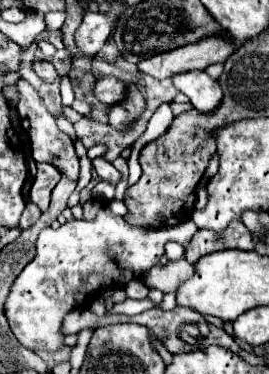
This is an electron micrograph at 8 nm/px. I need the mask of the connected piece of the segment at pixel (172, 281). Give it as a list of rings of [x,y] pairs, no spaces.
[[[180,259],[180,261],[168,263],[166,267],[154,266],[145,275],[145,284],[149,288],[170,293],[170,291],[176,291],[176,287],[179,287],[180,283],[188,277],[192,277],[192,265],[184,263],[184,259]]]

